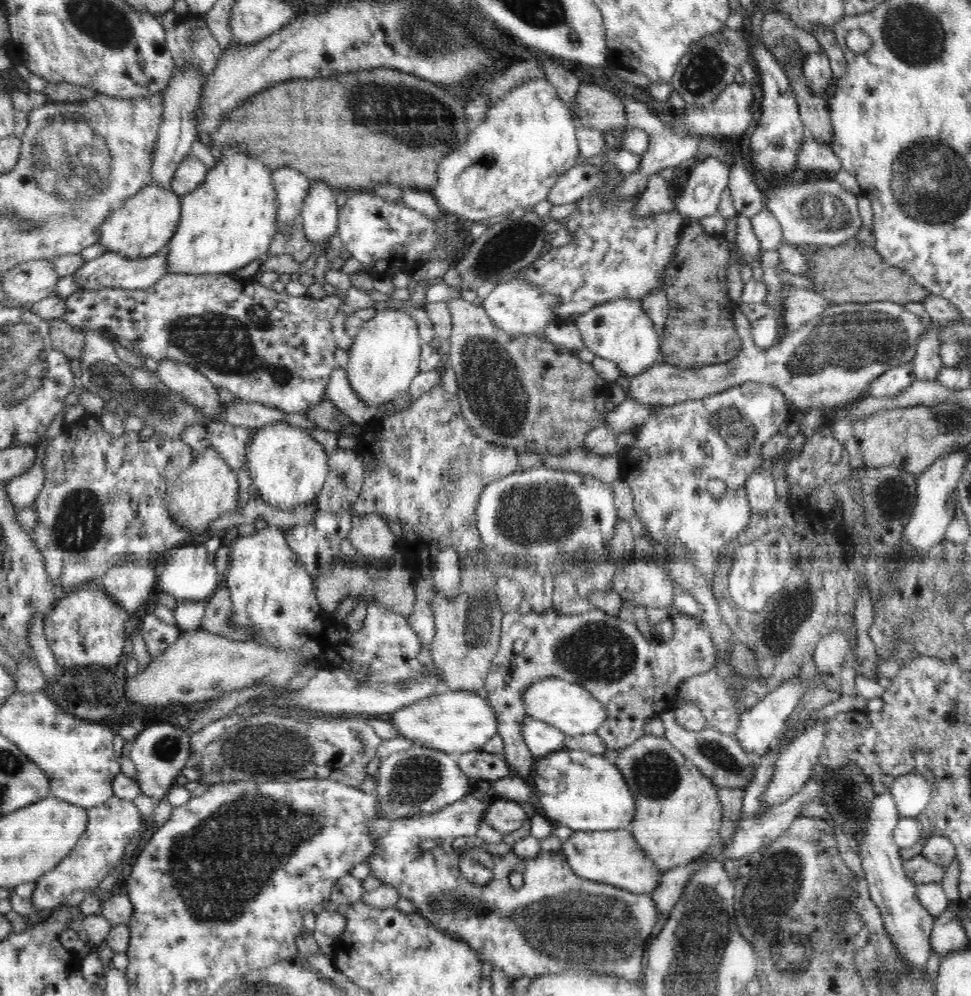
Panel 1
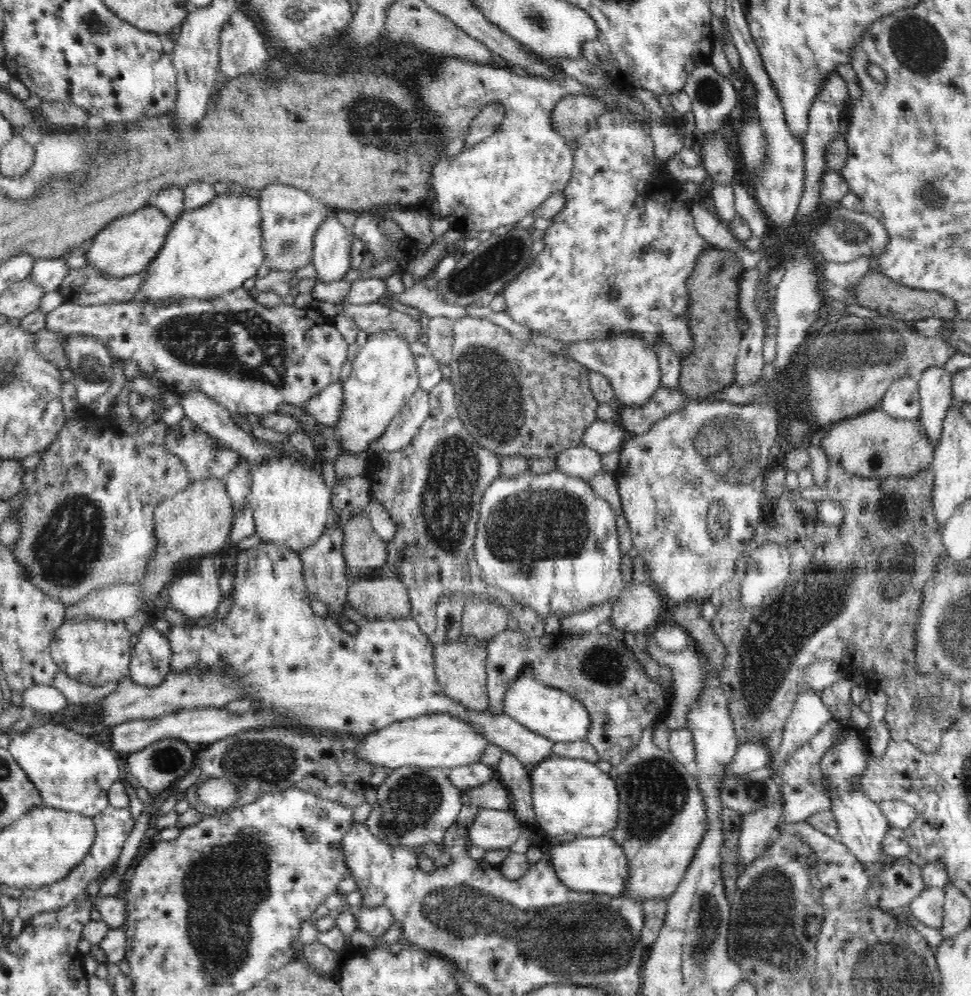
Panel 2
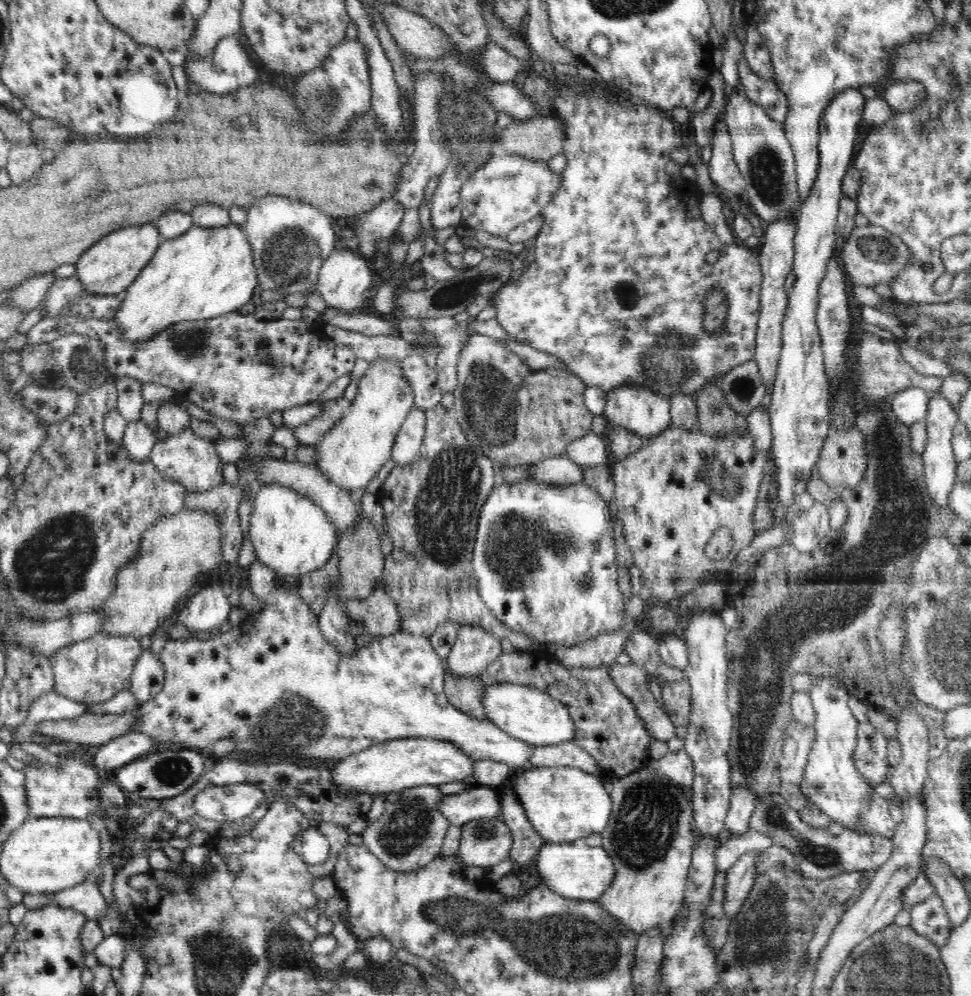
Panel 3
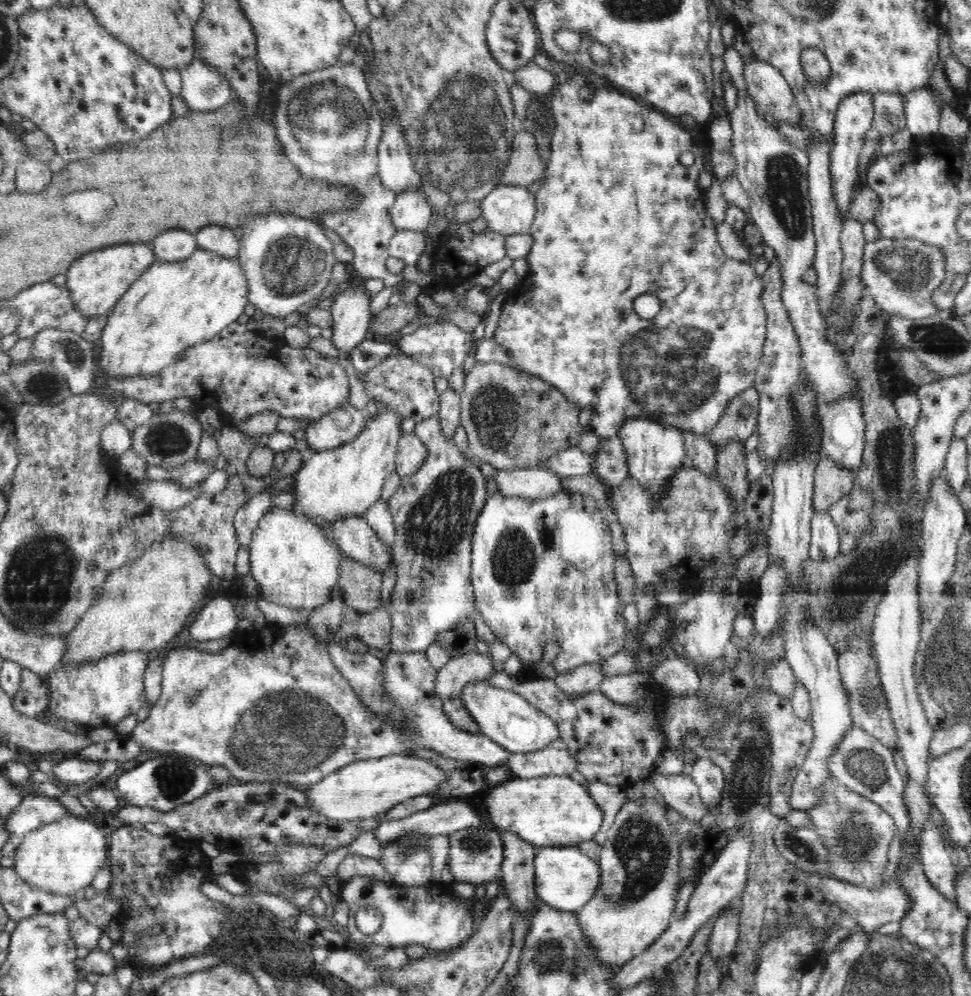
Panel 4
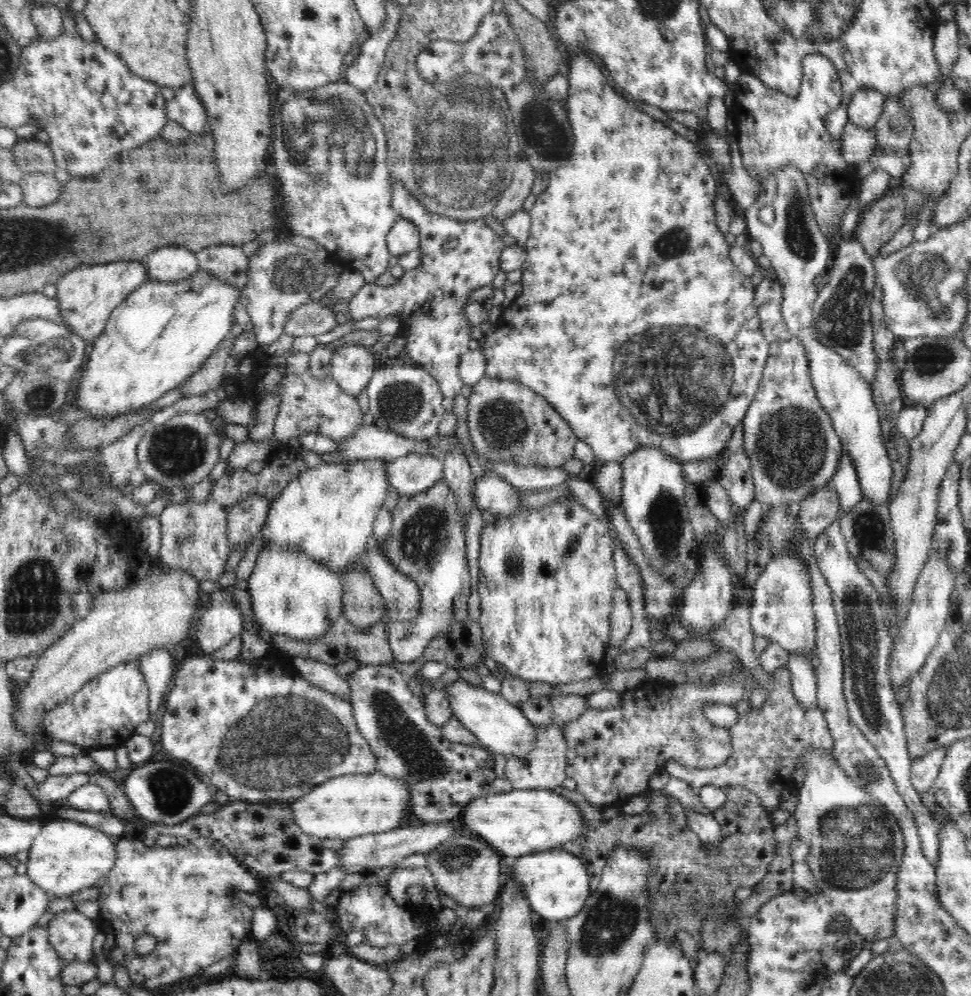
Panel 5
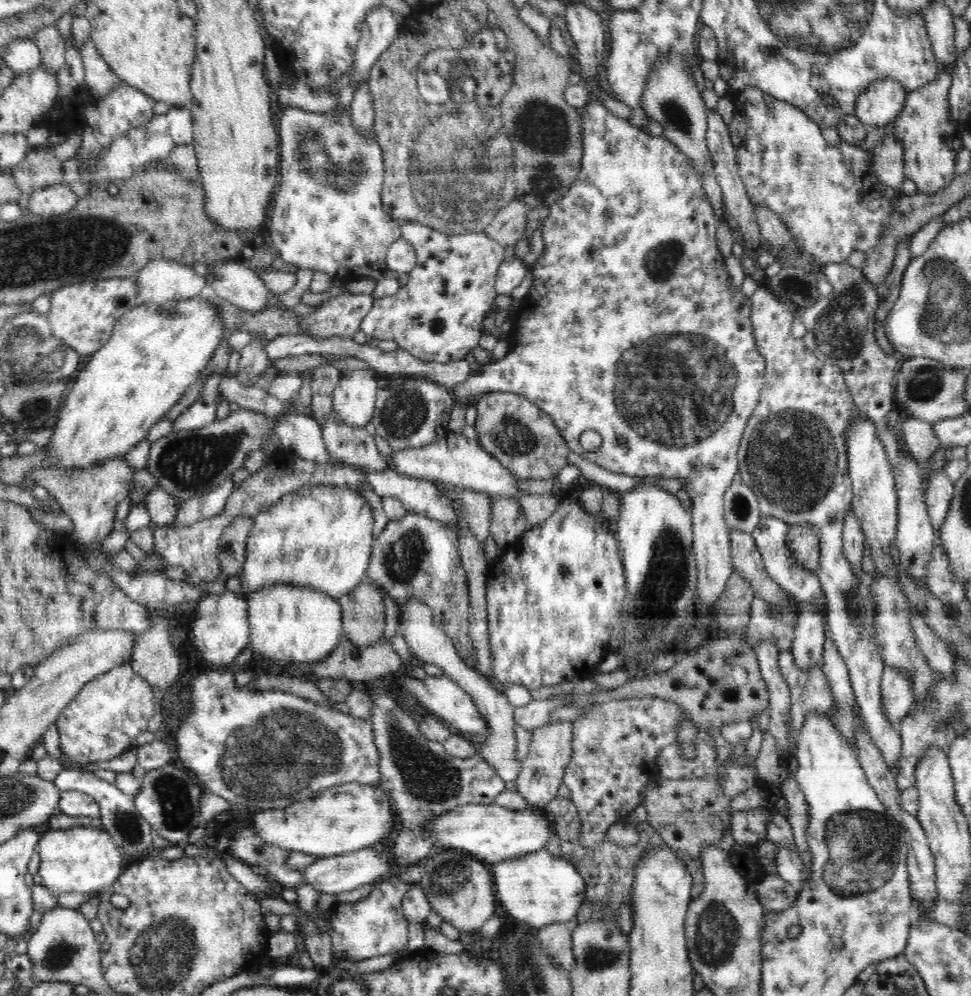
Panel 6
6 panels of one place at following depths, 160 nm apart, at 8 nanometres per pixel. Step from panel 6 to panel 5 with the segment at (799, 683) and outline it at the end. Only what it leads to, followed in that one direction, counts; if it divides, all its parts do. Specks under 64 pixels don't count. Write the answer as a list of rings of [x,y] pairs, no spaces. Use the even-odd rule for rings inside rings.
[[[786,666],[775,670],[773,690],[762,703],[760,708],[748,706],[745,713],[738,713],[736,722],[729,728],[731,740],[731,753],[728,758],[714,768],[687,768],[686,765],[677,760],[670,759],[665,762],[665,772],[670,773],[673,778],[680,779],[690,784],[695,790],[702,788],[702,786],[718,786],[721,790],[728,790],[728,788],[746,788],[756,794],[761,801],[762,807],[772,812],[780,808],[780,798],[782,798],[782,790],[784,790],[783,779],[778,769],[786,764],[798,764],[800,756],[806,750],[821,750],[828,752],[833,748],[833,738],[829,731],[826,719],[823,712],[816,706],[814,708],[801,708],[798,701],[794,698],[794,693],[791,689],[791,676],[789,668]]]

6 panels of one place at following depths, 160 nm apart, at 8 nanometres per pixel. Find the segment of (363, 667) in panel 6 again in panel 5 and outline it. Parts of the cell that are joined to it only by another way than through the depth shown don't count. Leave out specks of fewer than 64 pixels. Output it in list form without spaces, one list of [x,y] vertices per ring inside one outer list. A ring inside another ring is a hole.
[[[340,616],[330,625],[325,635],[319,636],[314,640],[290,639],[286,635],[272,635],[270,645],[280,652],[293,657],[298,656],[308,660],[314,660],[321,663],[337,665],[346,658],[355,658],[359,665],[390,665],[394,662],[393,652],[389,645],[387,635],[387,625],[381,620],[374,623],[372,628],[360,631],[360,629],[350,624],[345,616]]]

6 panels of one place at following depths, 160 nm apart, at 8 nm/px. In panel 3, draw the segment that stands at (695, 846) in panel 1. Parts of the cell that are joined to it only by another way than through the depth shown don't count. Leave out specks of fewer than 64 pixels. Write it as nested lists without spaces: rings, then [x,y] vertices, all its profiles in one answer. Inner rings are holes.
[[[614,663],[610,667],[610,675],[620,692],[626,695],[636,707],[636,712],[644,721],[650,736],[668,742],[675,735],[677,726],[674,726],[669,715],[656,703],[656,698],[652,695],[646,681],[649,676],[647,670],[634,663],[629,665]],[[650,761],[642,765],[640,770],[612,781],[612,815],[601,835],[602,848],[614,861],[614,880],[595,901],[598,908],[604,908],[618,923],[634,931],[636,936],[654,927],[669,925],[679,916],[691,867],[691,854],[695,848],[691,792],[679,788],[673,780],[656,773],[649,764]]]

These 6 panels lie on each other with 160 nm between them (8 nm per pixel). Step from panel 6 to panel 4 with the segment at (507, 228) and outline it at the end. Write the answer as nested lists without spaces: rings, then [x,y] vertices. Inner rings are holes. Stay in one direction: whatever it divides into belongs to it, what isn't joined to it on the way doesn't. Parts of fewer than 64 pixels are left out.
[[[528,128],[514,132],[510,158],[500,183],[528,186],[542,179],[546,162],[538,153],[536,138]]]

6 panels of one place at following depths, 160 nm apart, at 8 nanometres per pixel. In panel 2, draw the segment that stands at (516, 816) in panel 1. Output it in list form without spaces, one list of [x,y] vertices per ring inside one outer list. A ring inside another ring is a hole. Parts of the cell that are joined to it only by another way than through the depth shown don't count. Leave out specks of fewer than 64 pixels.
[[[481,810],[468,830],[470,845],[482,847],[486,852],[509,849],[524,836],[512,810]]]

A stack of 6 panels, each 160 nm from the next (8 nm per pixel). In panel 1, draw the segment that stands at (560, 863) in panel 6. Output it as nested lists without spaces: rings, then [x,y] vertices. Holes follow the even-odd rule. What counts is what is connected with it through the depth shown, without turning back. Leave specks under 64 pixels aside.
[[[628,830],[576,832],[564,842],[562,850],[566,862],[574,873],[582,879],[596,883],[610,884],[612,887],[641,894],[650,895],[658,886],[663,875],[654,865],[654,861],[643,852],[643,849]]]

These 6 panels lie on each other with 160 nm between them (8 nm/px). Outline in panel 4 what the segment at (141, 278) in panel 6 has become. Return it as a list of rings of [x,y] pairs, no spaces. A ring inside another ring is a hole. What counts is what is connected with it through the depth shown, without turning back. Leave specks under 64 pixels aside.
[[[180,227],[169,228],[150,242],[158,261],[179,261],[188,258],[196,248],[196,235]]]

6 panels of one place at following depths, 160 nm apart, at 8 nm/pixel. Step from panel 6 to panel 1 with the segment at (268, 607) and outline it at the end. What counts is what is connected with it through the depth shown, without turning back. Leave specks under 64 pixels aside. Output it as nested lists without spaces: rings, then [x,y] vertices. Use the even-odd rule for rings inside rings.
[[[274,421],[255,430],[247,447],[247,466],[258,495],[274,508],[293,509],[309,505],[328,474],[328,454],[312,438],[313,429],[296,428],[286,421]]]

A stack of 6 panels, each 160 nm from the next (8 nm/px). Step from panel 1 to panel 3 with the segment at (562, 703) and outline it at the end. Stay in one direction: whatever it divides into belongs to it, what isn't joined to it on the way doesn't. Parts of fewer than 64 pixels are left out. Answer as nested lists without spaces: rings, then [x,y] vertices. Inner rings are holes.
[[[512,683],[485,685],[481,700],[486,709],[486,719],[533,747],[573,741],[576,734],[568,707],[536,687]]]

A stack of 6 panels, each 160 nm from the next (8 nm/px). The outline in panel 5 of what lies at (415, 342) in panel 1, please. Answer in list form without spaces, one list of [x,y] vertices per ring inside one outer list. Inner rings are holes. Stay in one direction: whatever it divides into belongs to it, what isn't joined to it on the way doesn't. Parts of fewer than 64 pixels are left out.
[[[356,459],[355,461],[349,461],[349,463],[344,464],[338,462],[326,462],[320,463],[317,467],[312,467],[308,469],[306,472],[297,476],[294,480],[291,480],[286,488],[272,501],[270,510],[268,510],[268,518],[266,518],[265,527],[263,528],[261,534],[261,549],[264,547],[280,547],[280,549],[285,549],[286,547],[290,547],[290,549],[294,549],[294,551],[300,551],[300,553],[304,553],[304,555],[308,555],[310,559],[316,559],[316,561],[320,561],[320,563],[326,565],[327,568],[330,568],[333,572],[336,572],[339,576],[341,574],[346,574],[346,572],[350,572],[352,569],[348,570],[349,564],[354,564],[357,562],[361,552],[365,550],[365,548],[370,544],[376,542],[373,537],[373,524],[378,516],[379,510],[383,507],[384,498],[386,496],[386,492],[388,492],[388,477],[386,476],[386,468],[387,462],[384,459]]]

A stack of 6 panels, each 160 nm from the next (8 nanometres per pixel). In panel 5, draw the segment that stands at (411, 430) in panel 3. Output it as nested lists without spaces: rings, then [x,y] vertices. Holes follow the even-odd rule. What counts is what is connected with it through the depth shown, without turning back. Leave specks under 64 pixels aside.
[[[410,452],[387,462],[386,476],[400,496],[412,496],[437,483],[443,476],[443,460]]]

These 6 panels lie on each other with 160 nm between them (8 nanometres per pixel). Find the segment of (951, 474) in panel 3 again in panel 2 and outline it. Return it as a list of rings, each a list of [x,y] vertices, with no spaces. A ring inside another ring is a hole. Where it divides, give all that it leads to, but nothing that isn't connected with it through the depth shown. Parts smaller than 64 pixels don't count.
[[[930,366],[917,379],[919,384],[919,401],[921,404],[921,421],[931,439],[934,450],[942,442],[944,419],[948,407],[952,406],[953,384],[951,375],[943,366]]]

